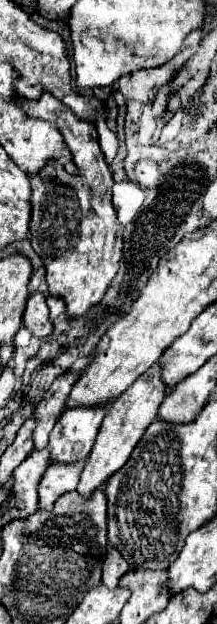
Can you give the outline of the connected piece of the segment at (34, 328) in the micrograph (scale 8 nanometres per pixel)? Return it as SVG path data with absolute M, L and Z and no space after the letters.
M42 293L30 295L30 299L26 303L26 311L24 311L24 327L28 327L32 331L32 335L36 335L36 337L50 337L52 335L54 325L48 315L46 297Z

